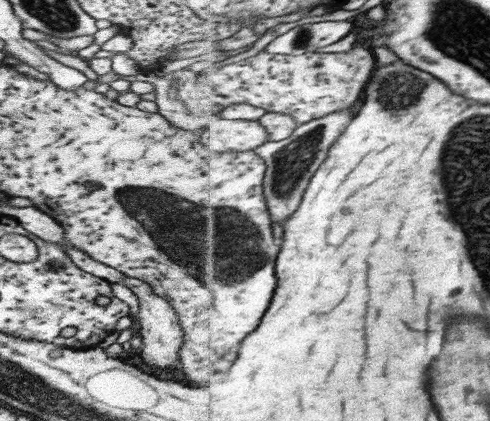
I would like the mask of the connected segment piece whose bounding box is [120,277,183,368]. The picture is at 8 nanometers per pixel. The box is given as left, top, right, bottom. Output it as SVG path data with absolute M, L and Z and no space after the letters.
M121 277L120 284L133 292L133 296L137 298L137 304L139 304L135 314L138 324L136 334L143 343L143 348L141 348L143 362L149 364L149 366L157 366L157 368L171 368L171 364L178 364L178 351L181 348L181 343L183 343L183 331L180 329L178 316L171 305L160 296L157 296L147 283L139 279Z

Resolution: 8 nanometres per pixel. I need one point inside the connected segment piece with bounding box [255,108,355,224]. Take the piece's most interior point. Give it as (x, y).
(291, 163)

